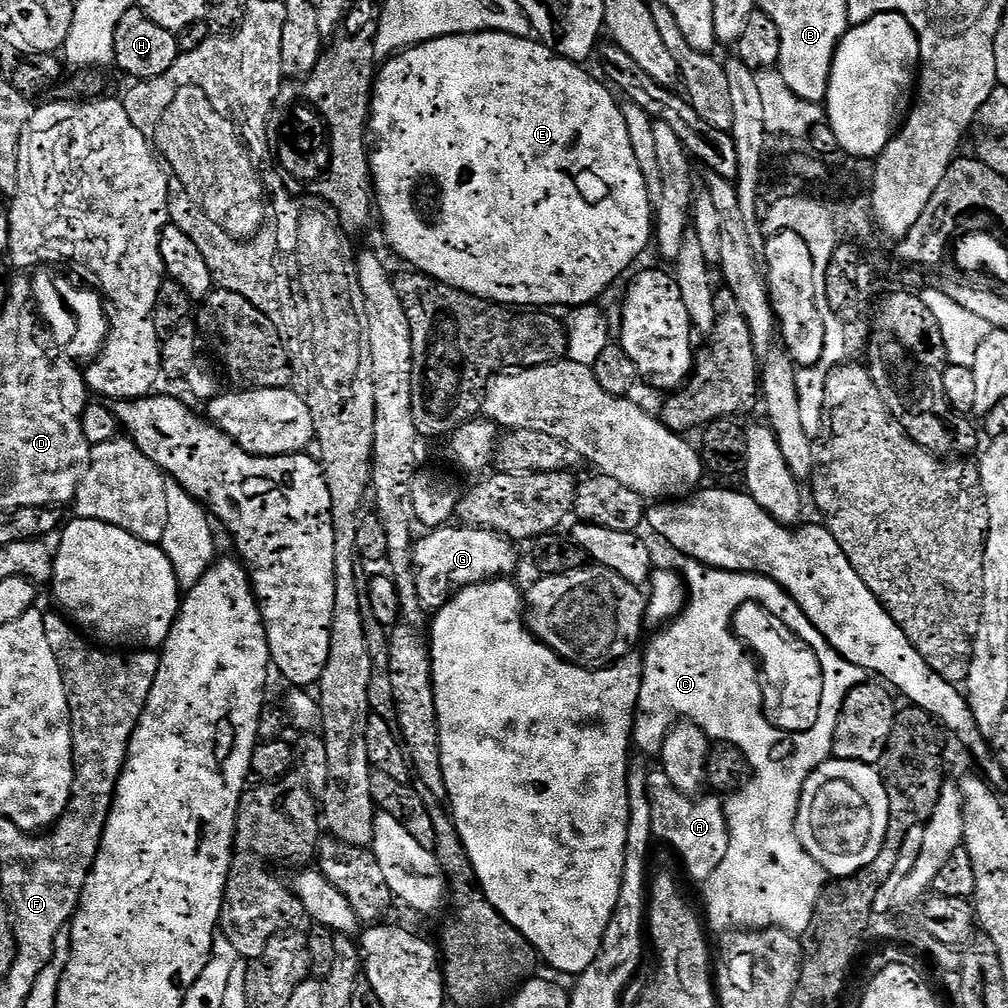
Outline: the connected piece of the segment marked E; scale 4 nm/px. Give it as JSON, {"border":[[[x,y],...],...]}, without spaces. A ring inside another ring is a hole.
{"border":[[[468,32],[468,33],[466,33],[466,35],[465,35],[465,36],[443,36],[443,37],[442,37],[442,38],[438,38],[438,39],[437,39],[437,40],[427,40],[427,42],[425,42],[425,44],[415,44],[415,45],[414,45],[414,46],[413,46],[413,47],[412,47],[412,48],[405,48],[405,49],[404,49],[404,51],[403,51],[403,52],[398,52],[398,53],[396,53],[396,55],[395,55],[395,56],[393,56],[393,57],[391,57],[391,59],[389,59],[389,60],[388,60],[388,61],[387,61],[387,63],[385,63],[385,64],[384,64],[384,65],[383,65],[383,67],[381,67],[381,68],[380,68],[380,69],[379,69],[379,72],[378,72],[378,75],[377,75],[377,77],[376,77],[376,83],[375,83],[375,85],[374,85],[374,91],[373,91],[373,93],[372,93],[372,107],[371,107],[371,109],[370,109],[370,119],[369,119],[369,121],[368,121],[368,131],[369,131],[369,133],[370,133],[370,147],[369,147],[369,150],[368,150],[368,167],[369,167],[369,169],[370,169],[370,175],[371,175],[371,178],[372,178],[372,186],[373,186],[373,189],[374,189],[374,204],[375,204],[375,207],[376,207],[376,208],[377,208],[377,209],[378,209],[378,220],[381,220],[381,222],[382,222],[382,223],[384,223],[384,236],[385,236],[385,238],[386,238],[386,239],[388,239],[388,244],[389,244],[389,246],[390,246],[390,247],[392,247],[392,248],[393,248],[393,250],[394,250],[394,251],[396,251],[396,252],[397,252],[397,254],[398,254],[398,255],[400,255],[400,256],[401,256],[401,258],[402,258],[402,259],[404,259],[404,260],[405,260],[405,262],[406,262],[406,263],[408,263],[408,264],[405,264],[405,265],[408,265],[408,266],[411,266],[411,267],[412,267],[412,268],[413,268],[413,269],[415,269],[415,271],[418,271],[418,272],[425,272],[425,273],[426,273],[426,275],[428,275],[428,276],[431,276],[431,277],[432,277],[432,279],[433,279],[433,280],[435,280],[435,281],[437,281],[437,282],[439,282],[439,283],[441,283],[441,284],[449,284],[449,285],[450,285],[450,286],[454,286],[454,287],[455,287],[455,288],[457,288],[457,289],[458,289],[458,290],[462,290],[462,291],[463,291],[463,292],[469,292],[469,293],[470,293],[470,294],[471,294],[471,296],[480,296],[480,297],[481,297],[481,298],[482,298],[482,299],[483,299],[483,300],[492,300],[492,301],[493,301],[493,302],[494,302],[494,303],[496,303],[496,304],[507,304],[507,305],[509,305],[509,306],[515,306],[515,307],[516,307],[516,308],[517,308],[517,309],[520,309],[520,310],[548,310],[548,309],[551,309],[551,308],[552,308],[552,307],[553,307],[553,306],[552,306],[552,305],[551,305],[551,304],[565,304],[565,306],[566,306],[566,307],[565,307],[565,309],[568,309],[568,310],[571,310],[571,309],[576,309],[576,308],[577,308],[577,307],[579,307],[579,306],[580,306],[580,305],[591,305],[591,304],[592,304],[592,303],[593,303],[593,302],[596,302],[596,301],[599,301],[599,300],[600,300],[600,299],[598,299],[598,298],[599,298],[599,296],[600,296],[600,295],[602,295],[602,294],[603,294],[603,292],[604,292],[604,291],[606,291],[606,290],[607,290],[607,288],[608,288],[608,287],[610,287],[610,286],[611,286],[611,284],[612,284],[612,283],[614,283],[614,282],[615,282],[615,280],[616,280],[616,279],[618,279],[618,278],[619,278],[619,276],[620,276],[620,275],[622,275],[622,274],[623,274],[623,272],[624,272],[624,271],[626,271],[626,270],[627,270],[627,268],[628,268],[628,267],[630,267],[630,266],[631,266],[631,264],[632,264],[632,263],[634,263],[634,262],[635,262],[635,260],[636,260],[636,259],[638,259],[638,258],[639,258],[639,256],[640,256],[640,255],[642,255],[642,254],[643,254],[643,252],[644,252],[644,251],[646,251],[646,250],[647,250],[647,248],[650,248],[650,245],[651,245],[651,244],[652,244],[652,243],[653,243],[653,240],[654,240],[654,201],[653,201],[653,198],[652,198],[652,195],[650,195],[650,193],[648,193],[648,187],[647,187],[647,186],[646,186],[646,178],[642,178],[642,170],[638,170],[638,161],[637,161],[637,160],[635,160],[635,159],[634,159],[634,150],[633,150],[633,149],[632,149],[632,147],[630,147],[630,134],[626,134],[626,118],[622,118],[622,104],[621,104],[621,101],[620,101],[620,100],[619,100],[619,99],[617,99],[617,97],[616,97],[616,96],[615,96],[615,95],[614,95],[614,92],[613,92],[613,89],[612,89],[612,88],[611,88],[611,87],[609,87],[609,85],[608,85],[608,84],[607,84],[607,83],[604,83],[604,82],[601,82],[601,81],[600,81],[600,80],[599,80],[599,79],[597,79],[597,80],[598,80],[598,81],[596,81],[596,80],[595,80],[595,78],[594,78],[594,77],[592,77],[592,76],[591,76],[591,74],[590,74],[590,73],[588,73],[588,72],[587,72],[587,70],[586,70],[586,69],[584,69],[584,68],[587,68],[587,67],[584,67],[584,66],[581,66],[581,65],[580,65],[580,64],[579,64],[579,63],[577,63],[577,61],[574,61],[574,60],[567,60],[567,59],[566,59],[566,58],[562,58],[562,57],[561,57],[561,56],[560,56],[560,55],[558,55],[558,54],[557,54],[557,53],[556,53],[556,52],[554,52],[554,51],[552,51],[552,49],[551,49],[551,48],[549,48],[549,47],[548,47],[548,45],[547,45],[547,44],[545,44],[545,43],[543,43],[543,42],[541,42],[541,41],[540,41],[540,40],[539,40],[539,39],[536,39],[536,38],[529,38],[529,37],[528,37],[528,36],[515,36],[515,35],[514,35],[514,34],[510,34],[510,33],[509,33],[509,32]]]}

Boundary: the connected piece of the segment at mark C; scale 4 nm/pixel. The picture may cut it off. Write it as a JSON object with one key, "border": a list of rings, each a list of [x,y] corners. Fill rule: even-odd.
{"border":[[[688,562],[685,568],[682,568],[682,575],[686,585],[686,603],[682,611],[676,615],[676,619],[671,621],[667,626],[661,627],[660,632],[648,644],[648,649],[642,652],[644,661],[644,669],[642,670],[642,686],[638,694],[638,702],[636,703],[636,719],[632,725],[632,738],[635,747],[641,748],[644,752],[659,753],[664,735],[668,733],[677,718],[689,720],[691,724],[696,724],[708,736],[709,741],[723,742],[732,744],[735,748],[740,749],[744,754],[745,760],[748,761],[750,775],[747,777],[746,783],[739,790],[733,791],[731,795],[724,800],[724,813],[726,814],[726,822],[728,823],[728,849],[726,850],[726,858],[722,858],[722,866],[718,866],[718,870],[714,870],[714,874],[710,874],[710,878],[703,885],[704,888],[704,904],[708,907],[708,916],[706,912],[706,924],[709,929],[724,928],[723,930],[755,930],[758,928],[781,928],[783,932],[795,933],[797,930],[803,929],[804,925],[810,922],[812,911],[815,910],[815,904],[818,902],[819,895],[822,894],[826,883],[826,873],[824,867],[810,855],[802,846],[802,842],[796,836],[796,811],[800,805],[800,795],[804,789],[806,778],[810,778],[810,774],[823,764],[825,760],[832,756],[832,739],[834,738],[834,726],[838,722],[838,714],[842,702],[846,698],[846,694],[851,690],[854,684],[863,684],[866,680],[866,674],[858,666],[847,664],[843,658],[833,653],[832,647],[828,644],[826,638],[822,638],[822,634],[810,621],[806,618],[806,614],[802,614],[802,610],[796,604],[795,600],[791,600],[787,592],[783,592],[769,576],[761,576],[750,572],[724,572],[721,568],[709,568],[707,564],[697,564]],[[736,635],[740,636],[756,636],[756,648],[760,652],[776,652],[781,648],[784,652],[800,652],[803,648],[809,648],[812,653],[808,656],[808,664],[804,660],[768,660],[764,664],[764,672],[768,676],[784,676],[784,688],[776,688],[772,692],[772,697],[768,700],[768,709],[764,709],[764,684],[760,681],[760,668],[756,665],[754,657],[748,653],[748,648],[739,640]],[[795,688],[800,692],[805,692],[808,696],[816,696],[812,701],[799,700],[796,697]],[[799,712],[804,712],[804,716],[809,722],[805,728],[792,728],[792,719]]]}

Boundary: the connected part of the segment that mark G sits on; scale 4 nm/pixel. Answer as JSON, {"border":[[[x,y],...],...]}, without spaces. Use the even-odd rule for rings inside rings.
{"border":[[[443,526],[425,531],[424,537],[415,541],[412,549],[412,567],[416,573],[418,596],[423,601],[425,609],[439,610],[445,602],[462,588],[469,588],[472,584],[481,584],[489,578],[508,578],[516,568],[517,545],[501,532],[491,532],[488,528],[475,526],[460,526],[452,528]]]}

